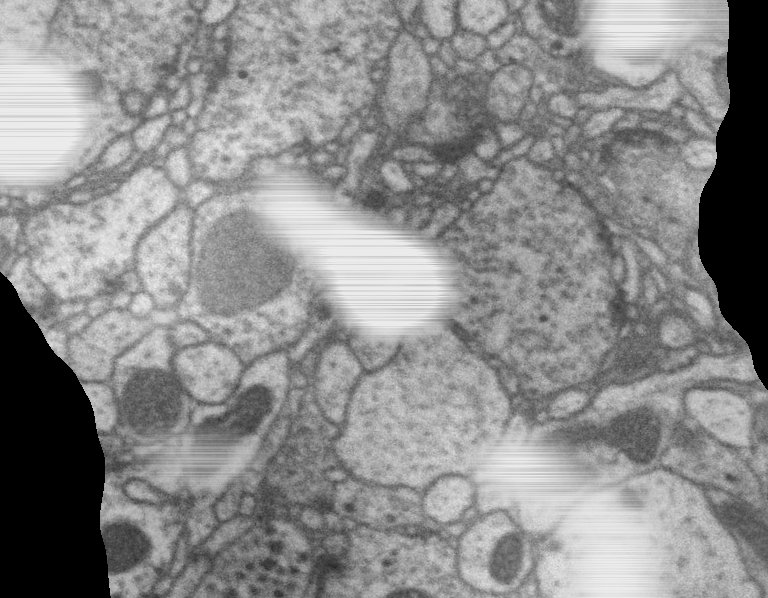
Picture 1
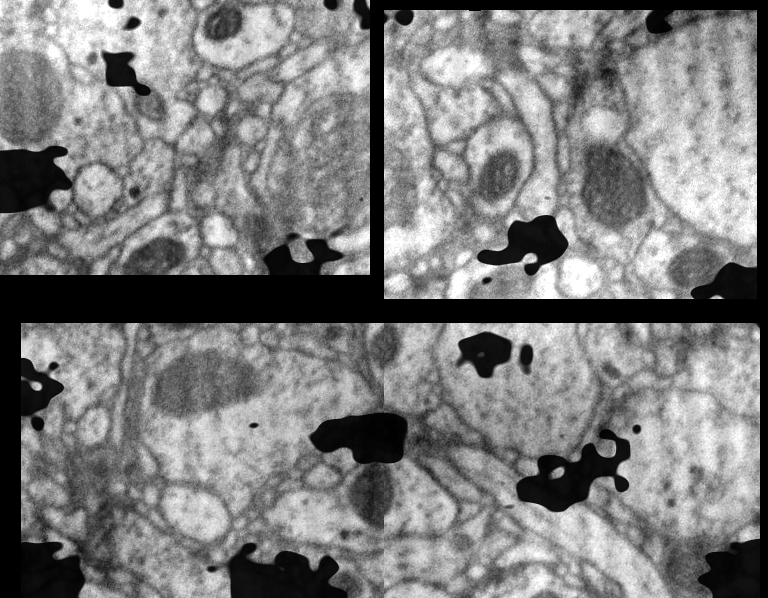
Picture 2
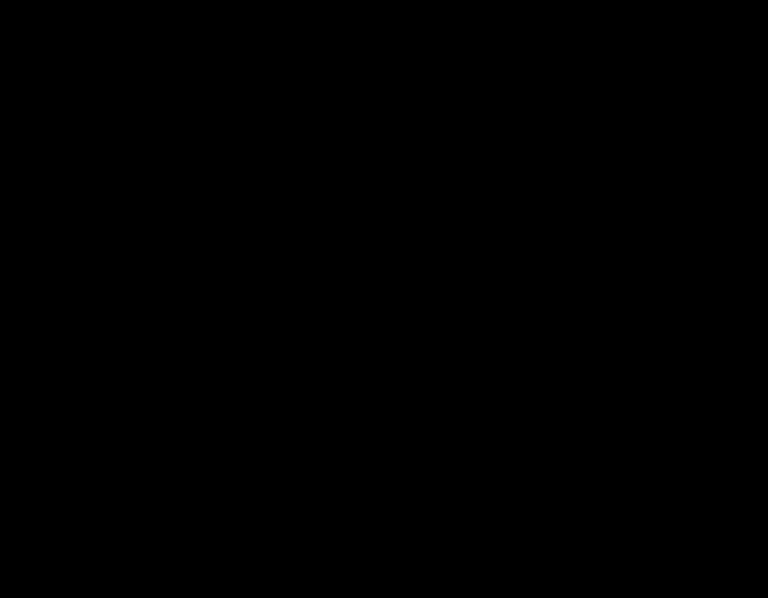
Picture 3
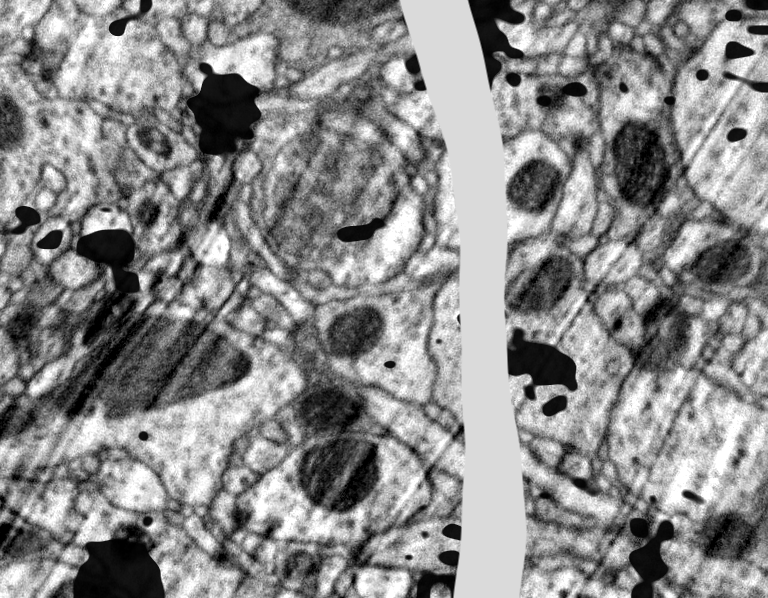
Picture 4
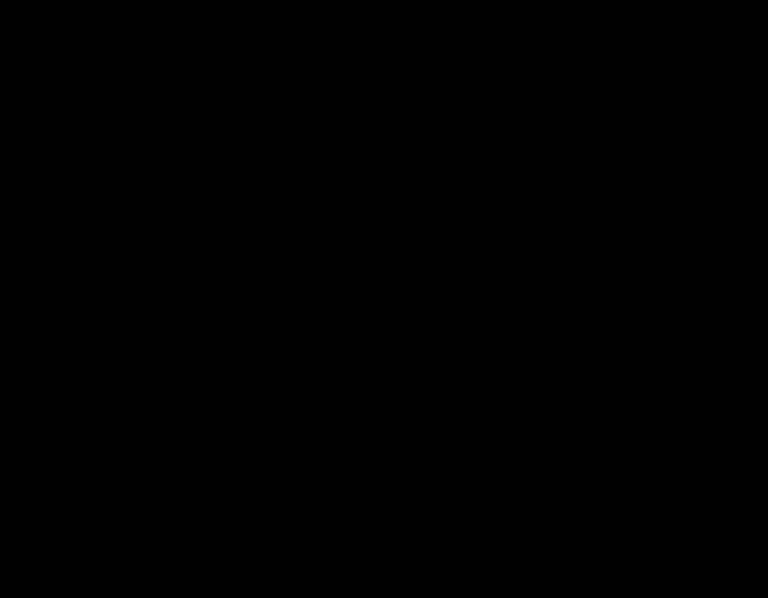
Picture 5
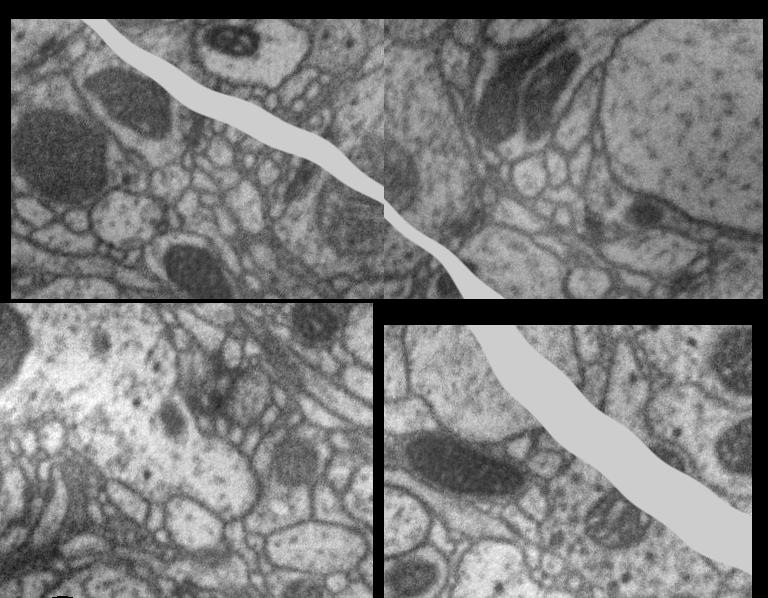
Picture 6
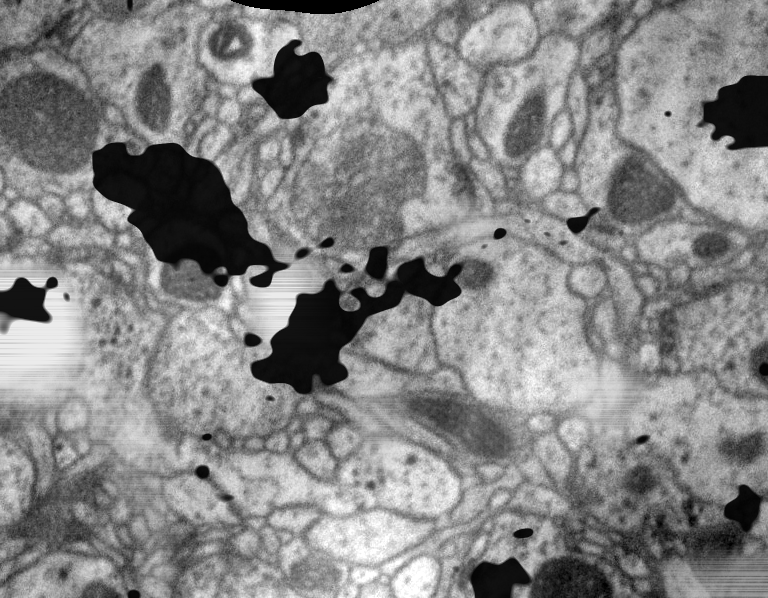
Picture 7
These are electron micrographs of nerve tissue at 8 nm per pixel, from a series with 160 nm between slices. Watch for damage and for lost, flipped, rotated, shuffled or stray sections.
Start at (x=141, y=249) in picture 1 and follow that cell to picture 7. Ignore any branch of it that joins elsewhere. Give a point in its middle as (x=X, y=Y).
(x=370, y=539)

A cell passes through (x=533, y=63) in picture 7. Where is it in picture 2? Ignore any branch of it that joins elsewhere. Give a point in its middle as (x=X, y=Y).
(x=500, y=156)

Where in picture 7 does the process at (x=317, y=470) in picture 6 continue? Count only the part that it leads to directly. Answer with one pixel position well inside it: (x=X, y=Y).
(x=298, y=520)

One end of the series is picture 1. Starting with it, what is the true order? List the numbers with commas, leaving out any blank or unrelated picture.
1, 6, 7, 2, 4

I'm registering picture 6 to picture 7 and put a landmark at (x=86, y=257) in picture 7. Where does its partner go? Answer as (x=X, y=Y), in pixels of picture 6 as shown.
(x=89, y=285)

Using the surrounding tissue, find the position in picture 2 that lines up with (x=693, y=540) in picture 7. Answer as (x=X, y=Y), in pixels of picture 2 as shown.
(x=684, y=563)

